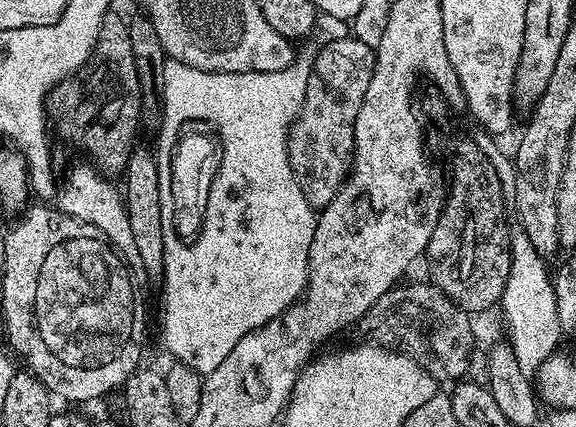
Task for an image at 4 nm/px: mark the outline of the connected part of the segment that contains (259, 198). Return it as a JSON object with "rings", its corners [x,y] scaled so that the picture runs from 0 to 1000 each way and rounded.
{"rings":[[[297,143],[285,150],[274,354],[299,379],[299,400],[285,396],[278,405],[281,518],[295,527],[295,504],[323,492],[309,478],[325,473],[326,461],[365,457],[365,433],[375,419],[392,424],[392,489],[434,494],[434,546],[427,546],[427,555],[392,555],[382,569],[368,569],[368,560],[358,569],[351,546],[326,546],[326,536],[300,541],[292,532],[285,539],[285,557],[292,567],[285,571],[281,696],[313,696],[309,724],[319,742],[292,747],[292,761],[274,756],[274,780],[286,817],[300,831],[299,841],[307,852],[326,857],[349,883],[378,864],[420,789],[460,766],[472,747],[484,747],[526,693],[535,670],[535,611],[542,595],[542,567],[552,546],[552,504],[542,478],[531,471],[500,365],[500,311],[535,206],[535,166],[514,164],[385,171],[345,166],[330,152]]]}

